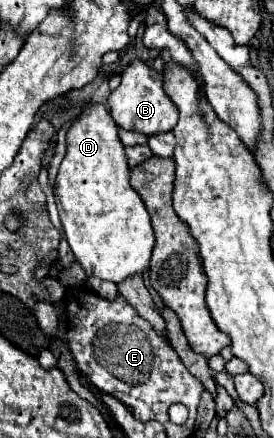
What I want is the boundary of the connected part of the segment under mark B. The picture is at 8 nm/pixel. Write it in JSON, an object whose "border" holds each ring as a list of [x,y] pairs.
{"border":[[[135,59],[127,65],[127,69],[121,75],[119,87],[115,91],[111,91],[107,103],[109,103],[113,121],[121,129],[139,131],[145,135],[171,131],[179,119],[179,109],[175,107],[175,103],[169,99],[169,95],[163,89],[163,75],[159,75],[153,67],[149,67],[141,59]]]}

